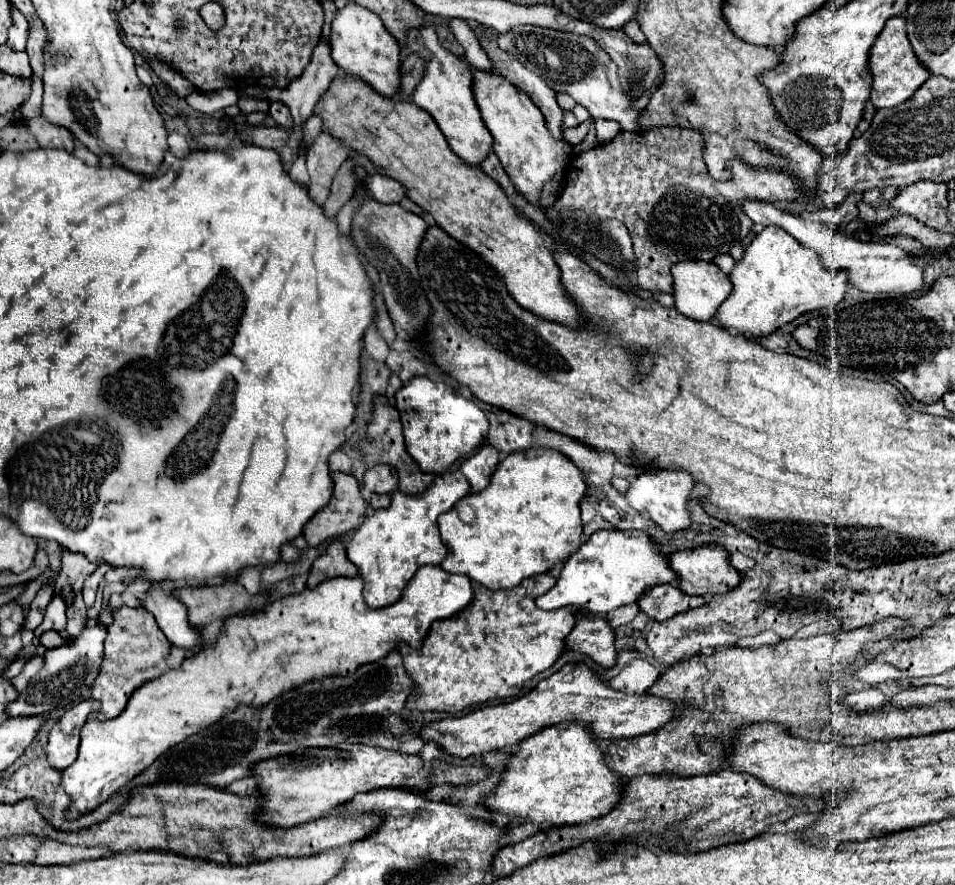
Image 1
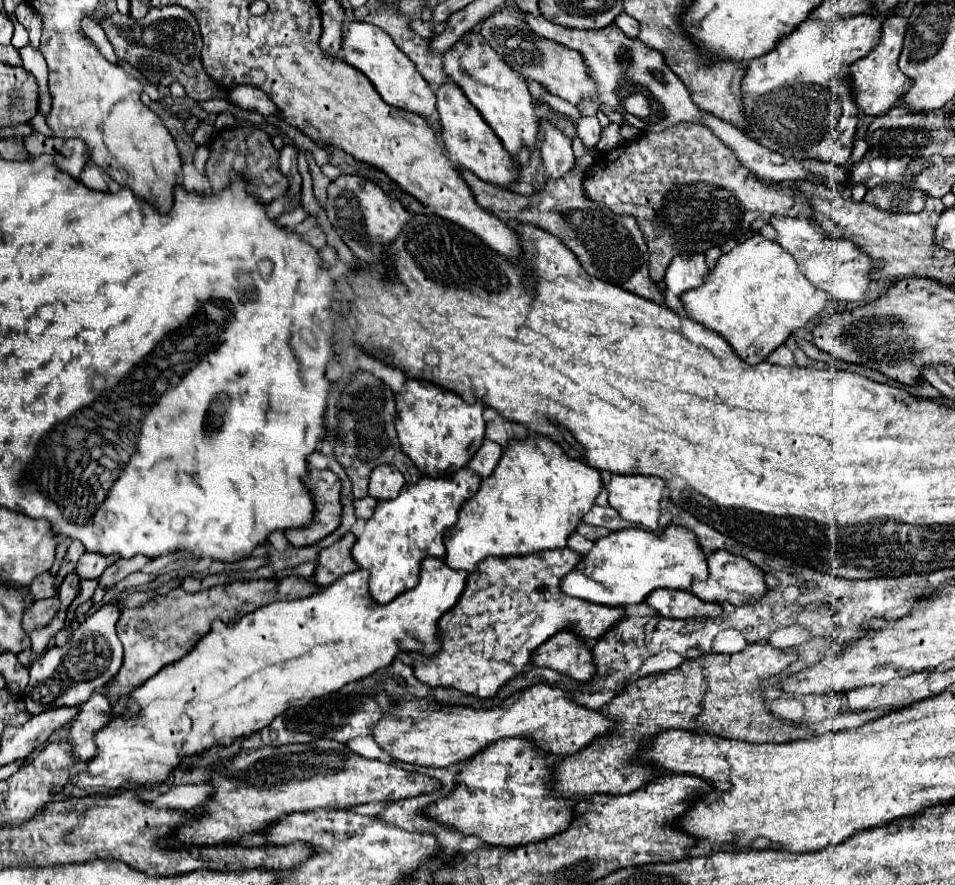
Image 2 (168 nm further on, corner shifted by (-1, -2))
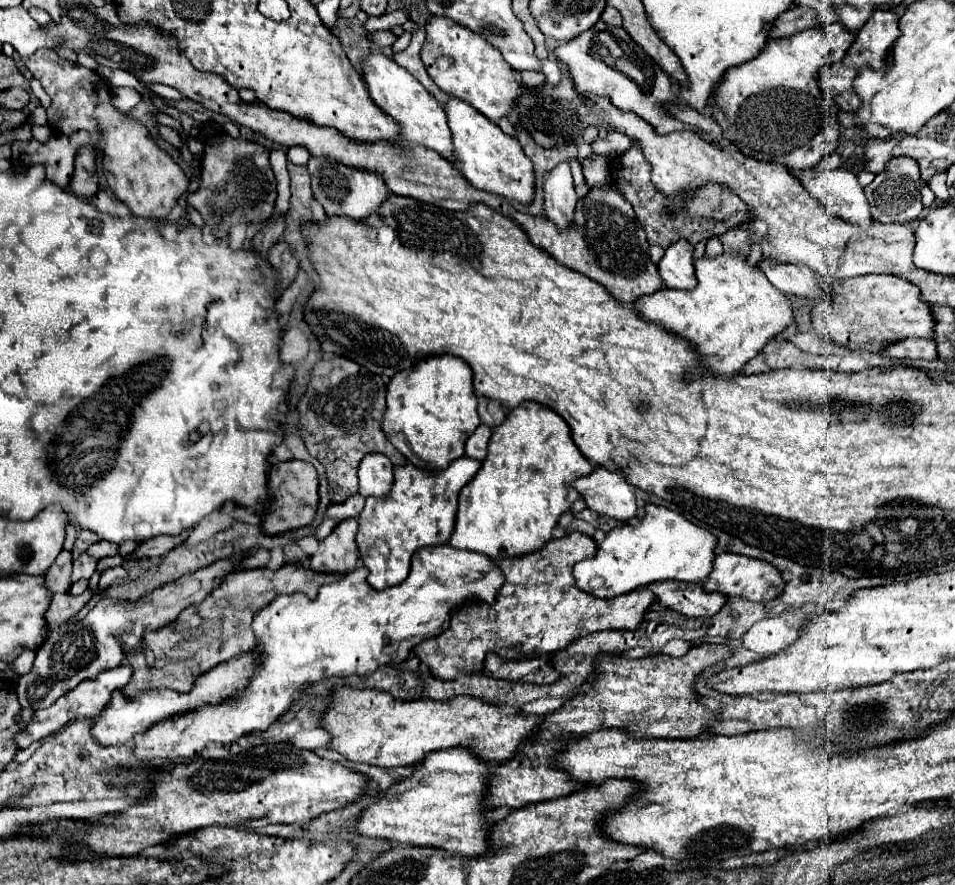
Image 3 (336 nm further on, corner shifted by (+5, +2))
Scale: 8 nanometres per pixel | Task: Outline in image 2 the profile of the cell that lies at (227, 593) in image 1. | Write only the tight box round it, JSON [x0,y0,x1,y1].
[106,575,322,705]

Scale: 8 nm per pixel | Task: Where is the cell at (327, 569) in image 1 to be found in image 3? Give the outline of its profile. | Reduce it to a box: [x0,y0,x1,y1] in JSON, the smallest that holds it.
[310,519,358,573]

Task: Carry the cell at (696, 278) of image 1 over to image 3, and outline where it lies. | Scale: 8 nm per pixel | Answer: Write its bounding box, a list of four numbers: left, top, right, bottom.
[658,239,696,289]

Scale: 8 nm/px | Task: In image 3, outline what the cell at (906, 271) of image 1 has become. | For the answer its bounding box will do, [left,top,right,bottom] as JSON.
[760,259,826,299]

